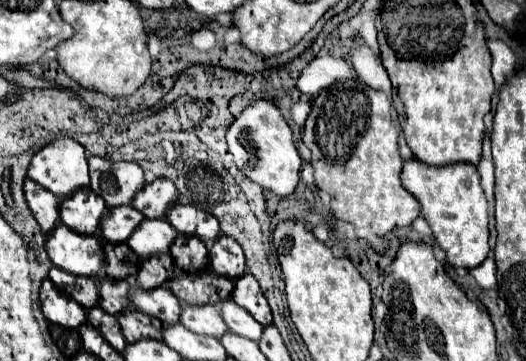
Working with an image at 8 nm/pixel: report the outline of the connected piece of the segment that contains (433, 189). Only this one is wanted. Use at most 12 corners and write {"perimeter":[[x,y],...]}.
{"perimeter":[[471,163],[403,165],[447,263],[481,265],[489,203]]}

